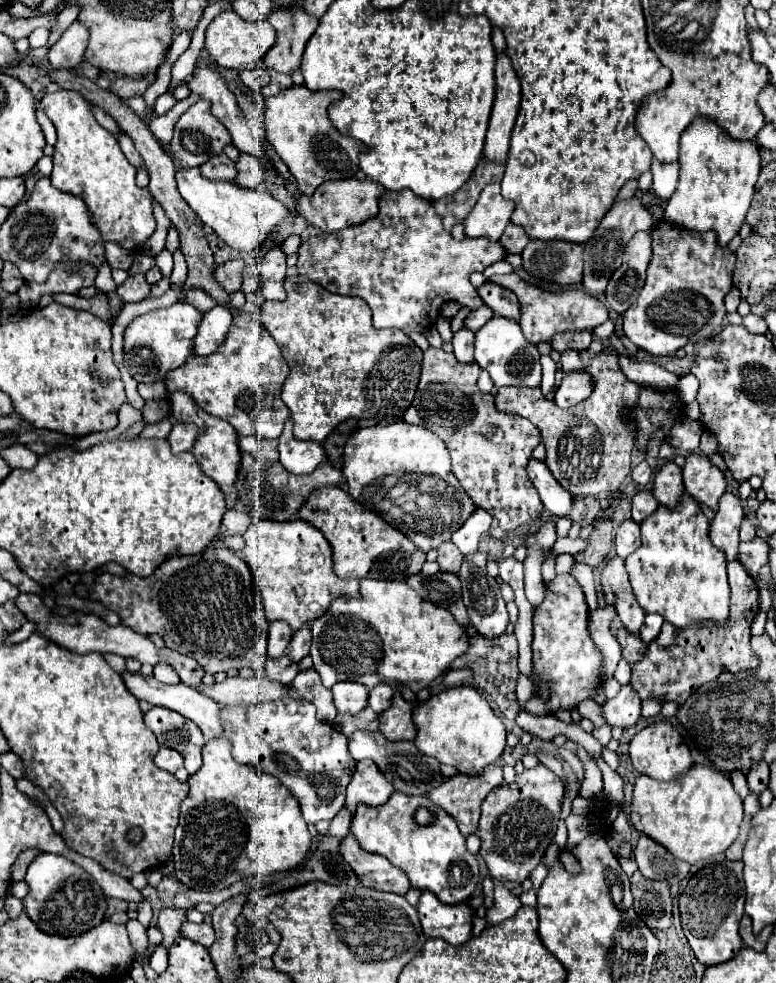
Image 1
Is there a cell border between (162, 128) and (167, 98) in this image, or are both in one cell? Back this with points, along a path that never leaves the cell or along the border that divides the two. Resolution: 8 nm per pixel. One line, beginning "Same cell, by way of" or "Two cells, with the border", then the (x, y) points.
Two cells, with the border (152, 114), (157, 116), (166, 114), (167, 112), (169, 112), (169, 110), (171, 110), (171, 108), (173, 108), (173, 106), (178, 101)

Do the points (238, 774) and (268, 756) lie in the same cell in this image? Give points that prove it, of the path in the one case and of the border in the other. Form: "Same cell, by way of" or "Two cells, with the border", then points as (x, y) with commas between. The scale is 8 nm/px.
Two cells, with the border (222, 737), (225, 737), (232, 744), (232, 755), (237, 762), (256, 766), (256, 769), (272, 774), (283, 783), (283, 786), (291, 790), (299, 802)

